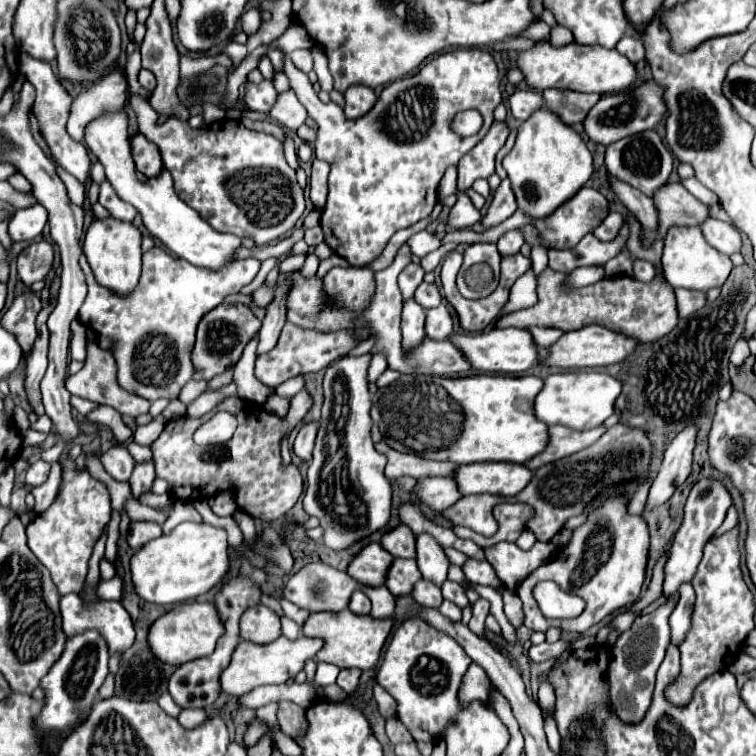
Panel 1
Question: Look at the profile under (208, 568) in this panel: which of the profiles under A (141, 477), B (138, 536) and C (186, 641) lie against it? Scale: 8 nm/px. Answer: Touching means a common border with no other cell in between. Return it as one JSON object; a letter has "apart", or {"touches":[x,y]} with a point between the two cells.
{"A":"apart","B":{"touches":[147,541]},"C":{"touches":[185,601]}}

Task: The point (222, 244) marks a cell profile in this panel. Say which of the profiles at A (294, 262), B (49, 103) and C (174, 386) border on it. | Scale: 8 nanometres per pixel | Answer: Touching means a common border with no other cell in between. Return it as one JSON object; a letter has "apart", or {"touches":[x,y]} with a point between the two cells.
{"A":"apart","B":{"touches":[85,146]},"C":{"touches":[196,264]}}

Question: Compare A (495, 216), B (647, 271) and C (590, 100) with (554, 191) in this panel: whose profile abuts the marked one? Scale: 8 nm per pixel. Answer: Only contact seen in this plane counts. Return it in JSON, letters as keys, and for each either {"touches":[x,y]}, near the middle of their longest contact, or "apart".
{"A":{"touches":[513,192]},"B":"apart","C":{"touches":[557,115]}}

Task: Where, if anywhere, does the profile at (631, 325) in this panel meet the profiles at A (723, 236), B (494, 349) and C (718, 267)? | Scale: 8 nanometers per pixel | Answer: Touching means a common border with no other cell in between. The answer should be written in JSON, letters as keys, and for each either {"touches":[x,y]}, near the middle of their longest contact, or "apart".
{"A":"apart","B":{"touches":[511,326]},"C":{"touches":[668,282]}}

